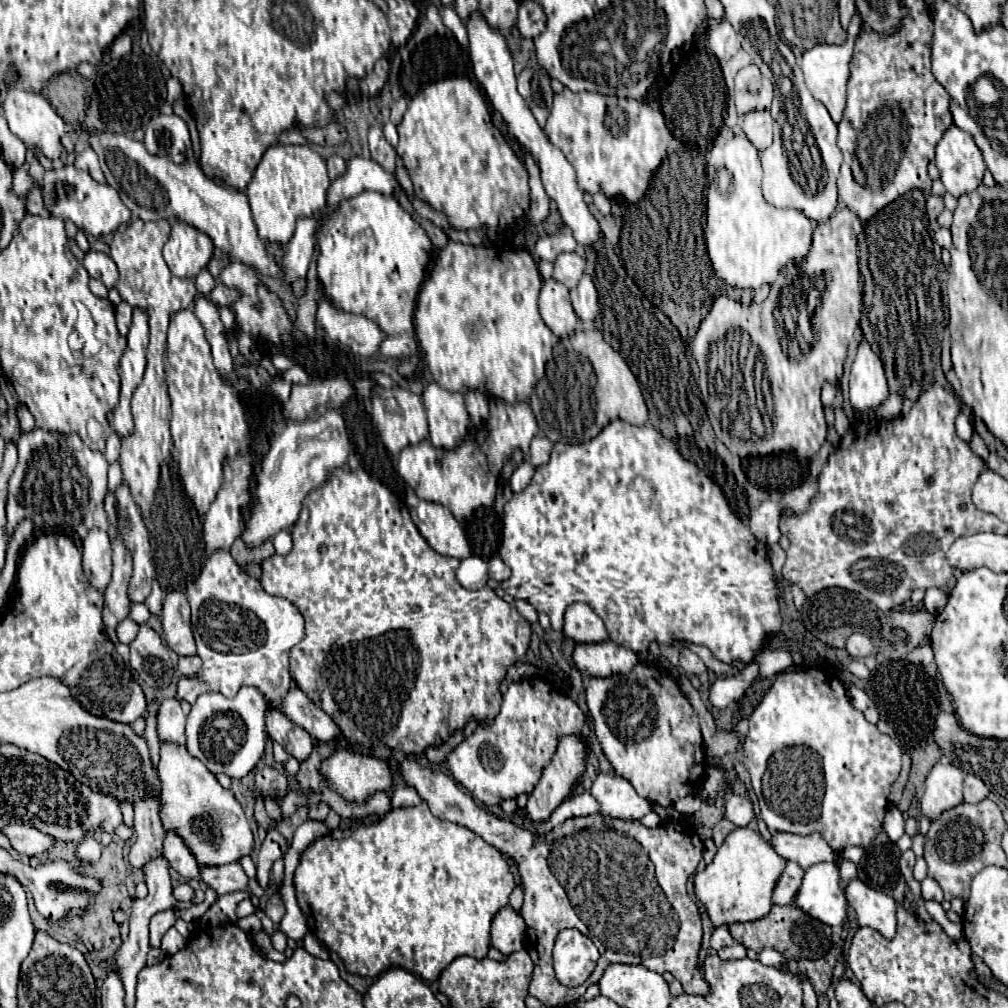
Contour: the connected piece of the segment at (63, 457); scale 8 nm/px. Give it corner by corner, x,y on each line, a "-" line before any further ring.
31,430
23,432
21,438
17,440
17,450
19,450
19,462
15,472
9,478
9,488
7,488
7,532
13,534
13,528
17,522
29,518
35,526
41,526
43,530
51,532
67,532
77,528
83,522
83,516
89,514
97,504
103,502
107,494
107,460
101,452
93,452
83,444
83,440
77,434
61,434
61,448
59,448
59,438
57,434
49,434
49,440
45,440
43,430

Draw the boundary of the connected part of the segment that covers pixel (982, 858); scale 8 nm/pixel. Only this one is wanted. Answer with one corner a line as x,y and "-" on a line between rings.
989,798
977,804
957,804
931,822
929,836
925,836
925,860
929,866
929,876
941,884
945,900
967,900
971,880
977,872
987,866
1007,866
1005,852
1001,850
1001,834
1005,828
1007,824
1001,816
999,806

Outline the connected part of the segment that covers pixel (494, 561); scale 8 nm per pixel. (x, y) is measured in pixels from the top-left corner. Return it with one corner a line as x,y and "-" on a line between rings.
491,558
487,568
489,568
489,578
495,578
497,582
503,582
511,576
511,568
501,558

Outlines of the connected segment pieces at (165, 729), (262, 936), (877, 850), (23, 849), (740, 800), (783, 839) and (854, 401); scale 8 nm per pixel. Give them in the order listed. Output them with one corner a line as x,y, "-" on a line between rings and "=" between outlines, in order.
165,698
157,714
157,734
159,742
185,744
185,714
177,698
=
261,930
261,932
253,932
251,936
253,936
253,942
257,944
257,948
259,948
267,958
271,958
271,960
279,963
287,961
285,954
279,954
279,952
271,946
271,940
269,940
269,936
267,936
263,930
=
879,832
865,848
865,856
859,862
857,878
869,884
873,890
885,892
903,902
909,912
915,912
903,894
905,878
899,872
899,848
887,838
885,832
=
5,824
1,828
1,834
5,834
11,842
11,846
25,856
35,856
35,854
43,854
51,844
53,838
39,832
33,826
27,824
=
733,792
731,798
725,802
725,818
735,826
747,826
755,818
753,804
745,796
=
779,832
773,836
771,844
779,856
783,856
785,860
797,862
805,870
819,862
835,862
837,860
835,850
825,842
825,838
819,832
813,832
809,836
=
867,340
859,344
851,378
849,402
855,410
875,410
889,398
889,386
881,358
871,350

